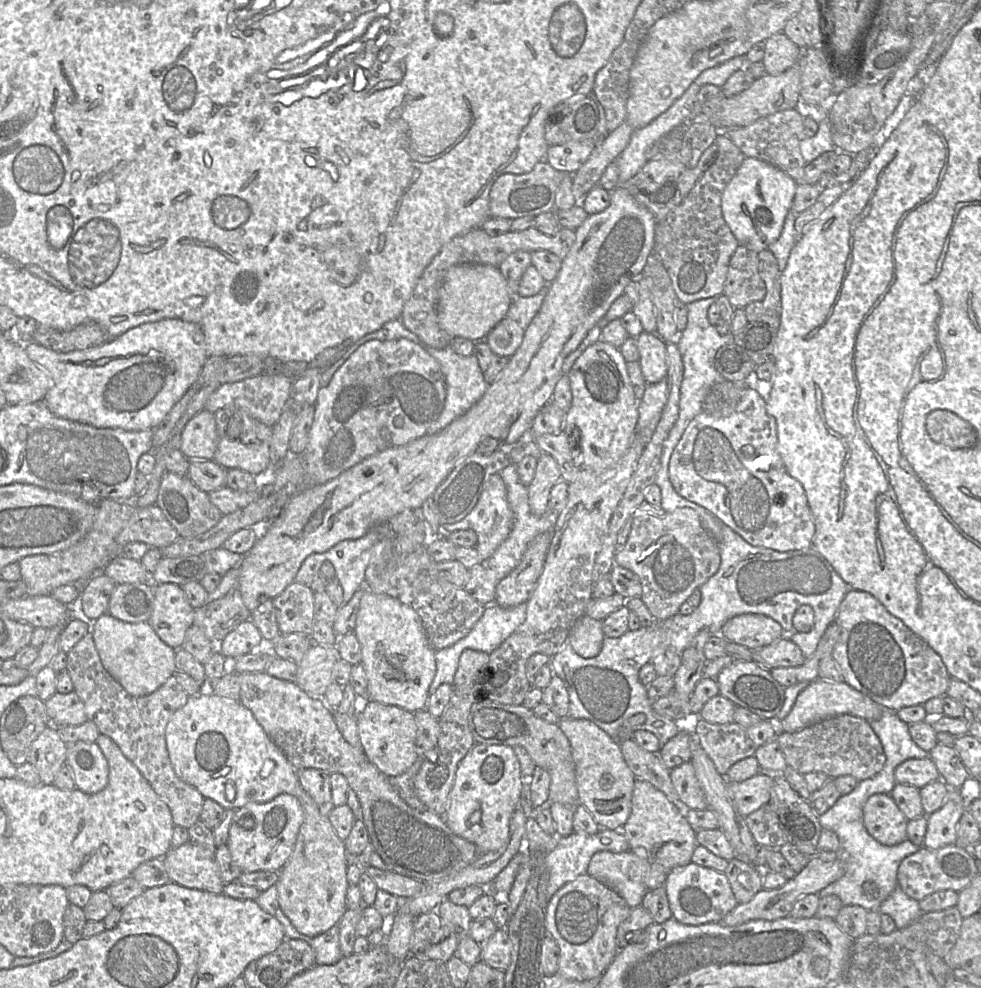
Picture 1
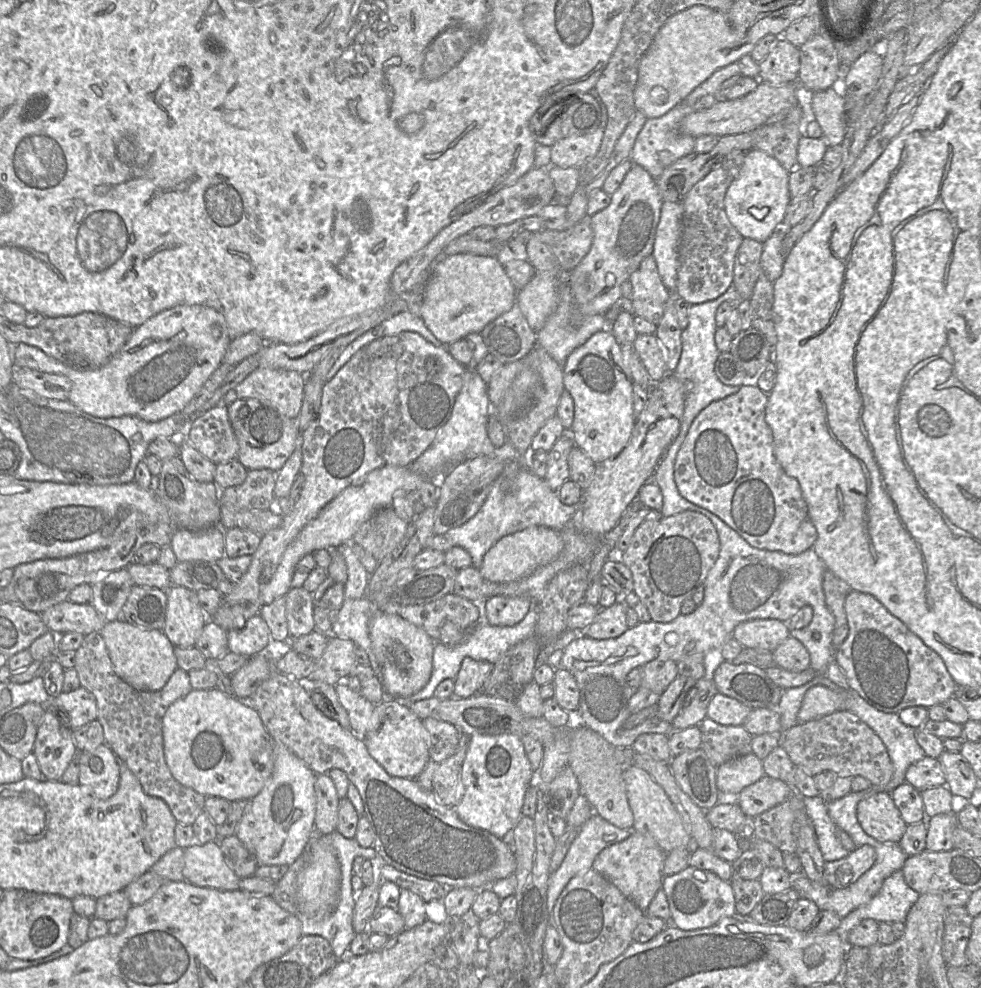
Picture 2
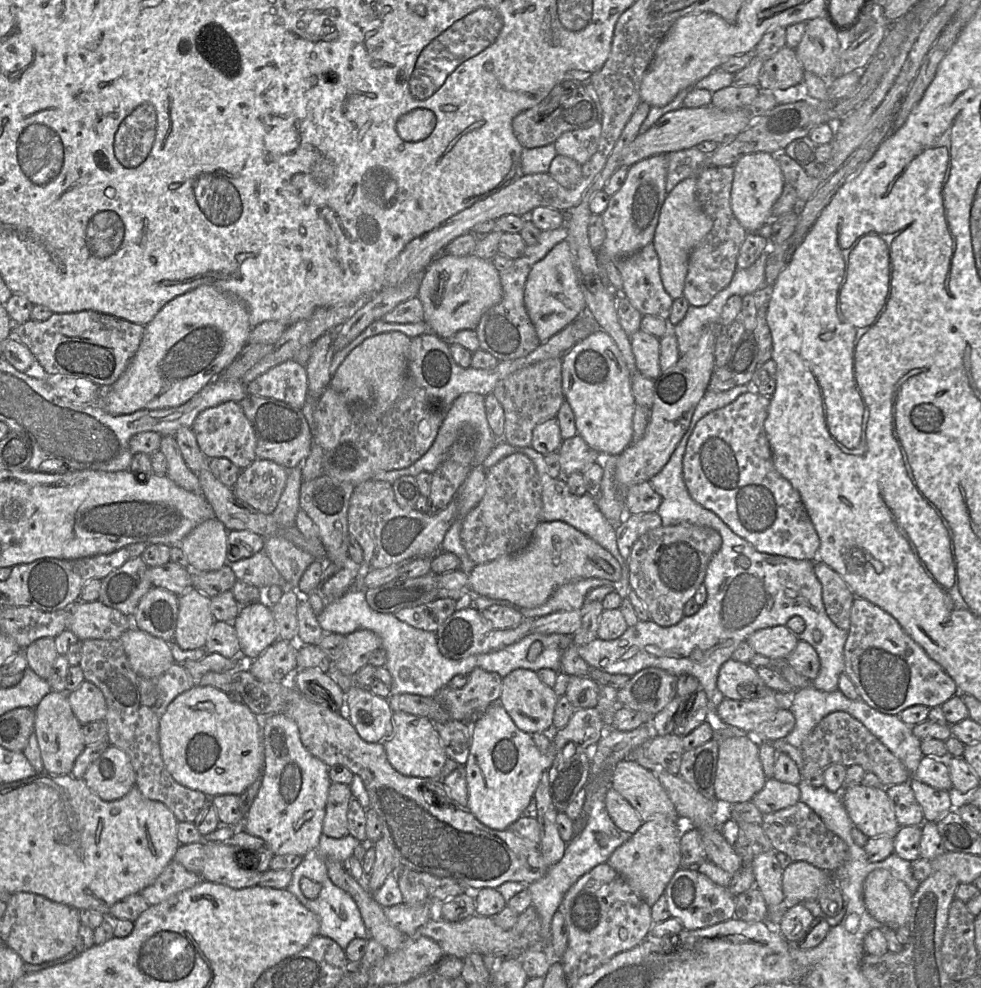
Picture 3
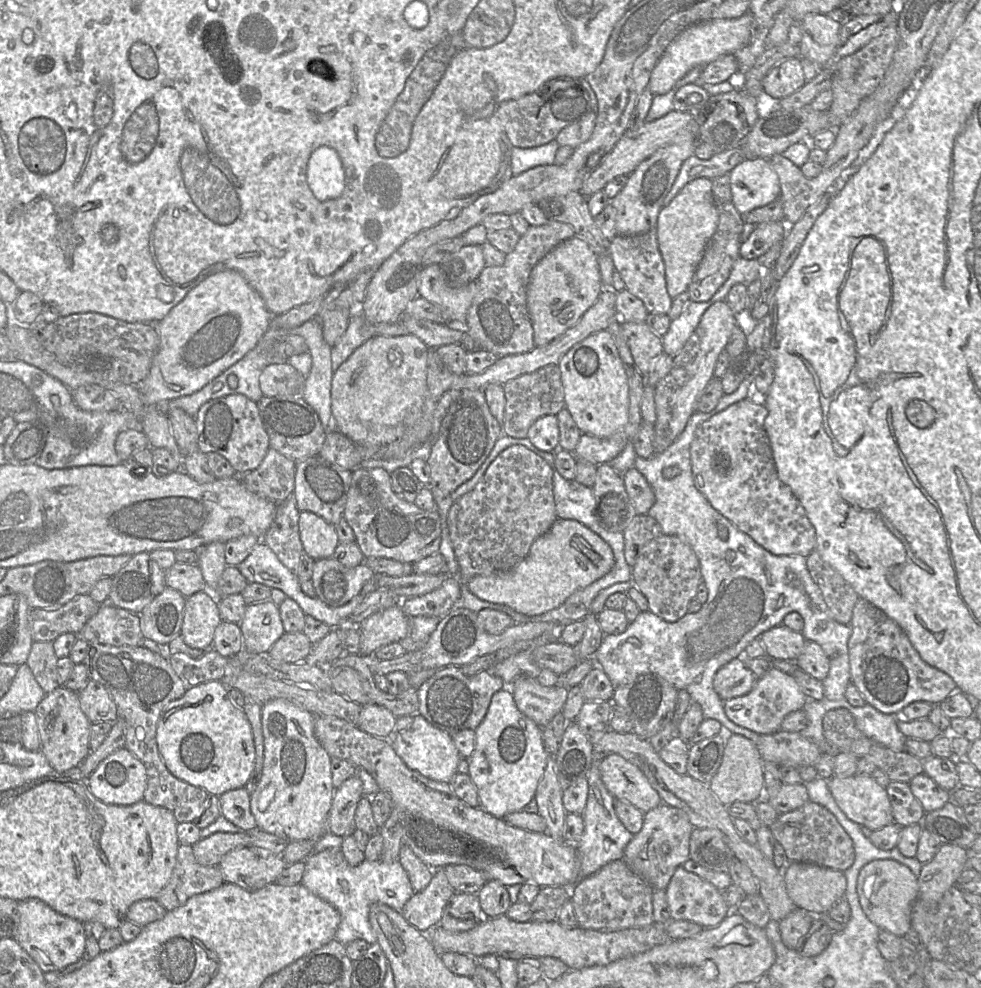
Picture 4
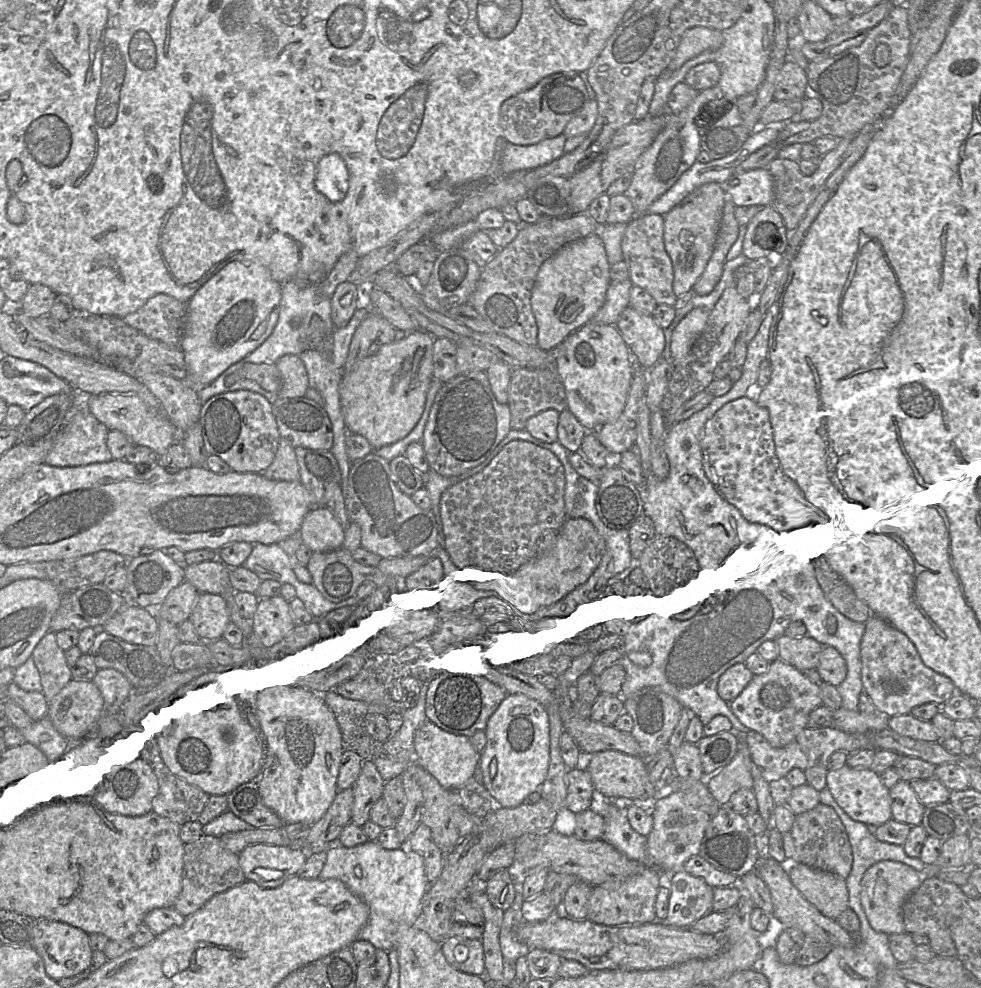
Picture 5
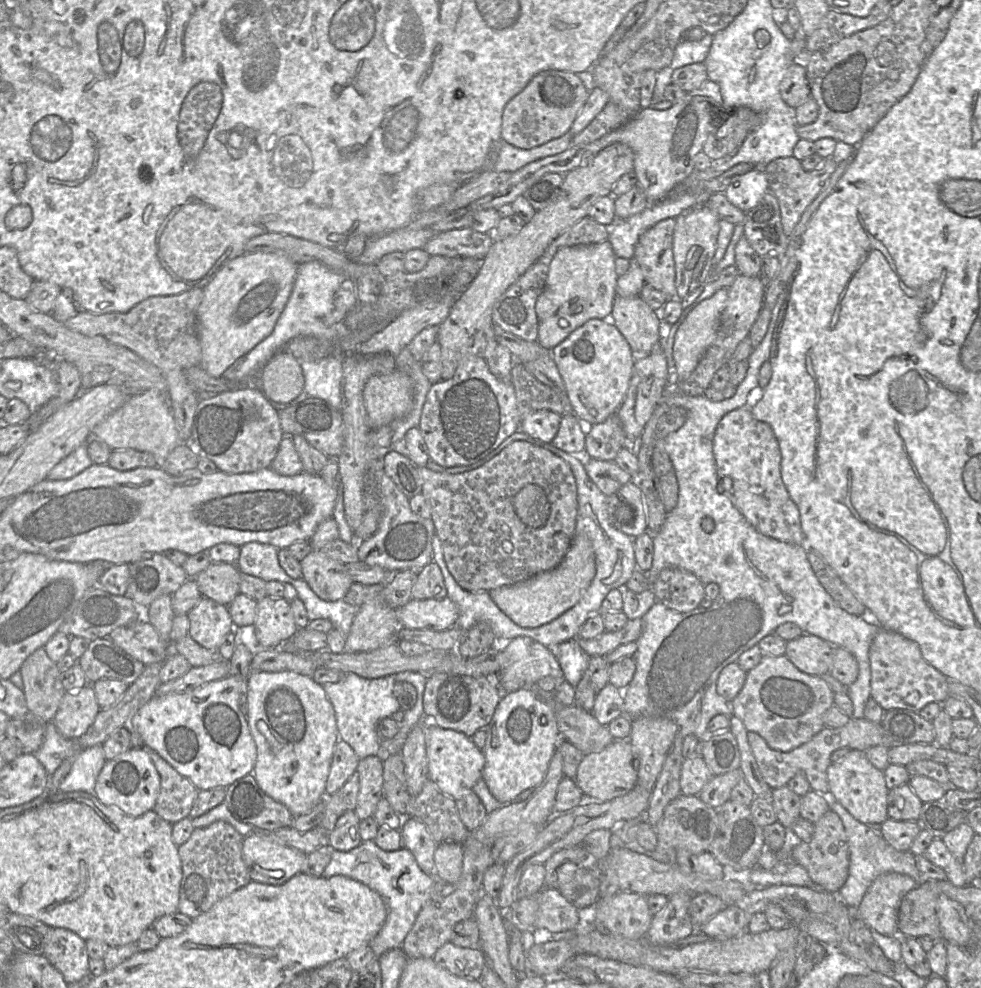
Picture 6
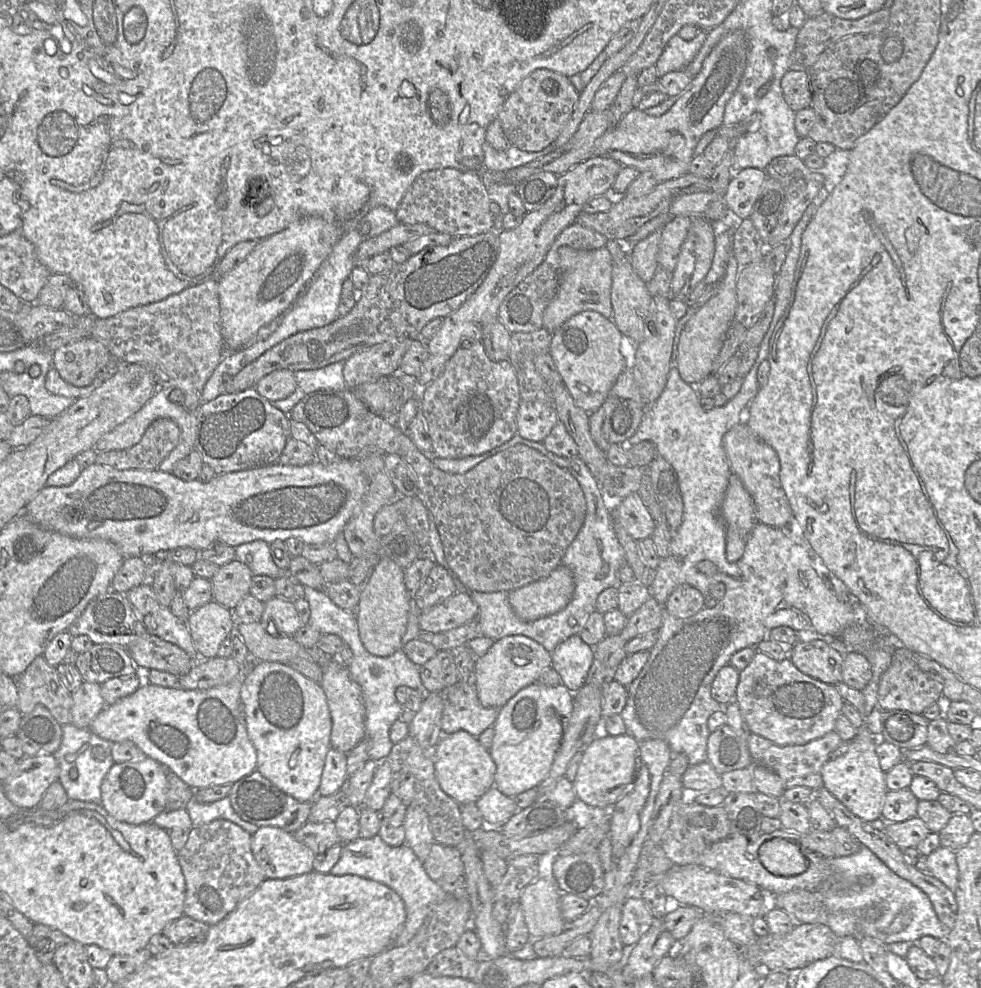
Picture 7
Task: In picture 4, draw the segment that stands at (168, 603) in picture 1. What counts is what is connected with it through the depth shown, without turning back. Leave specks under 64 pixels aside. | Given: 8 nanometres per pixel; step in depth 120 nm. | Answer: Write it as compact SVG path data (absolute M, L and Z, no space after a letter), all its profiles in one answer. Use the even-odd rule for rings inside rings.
M206 588L186 598L180 634L189 647L208 650L221 622L217 599Z

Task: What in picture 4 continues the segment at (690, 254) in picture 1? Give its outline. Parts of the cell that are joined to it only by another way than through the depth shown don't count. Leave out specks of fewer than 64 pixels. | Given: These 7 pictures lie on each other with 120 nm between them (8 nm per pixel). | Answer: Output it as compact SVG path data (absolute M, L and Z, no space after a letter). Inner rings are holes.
M728 173L717 177L712 181L713 200L718 211L719 221L716 232L709 240L687 290L690 300L693 302L706 302L710 300L726 282L734 262L740 257L739 251L742 244L741 233L743 231L744 222L742 215L733 204L730 174Z

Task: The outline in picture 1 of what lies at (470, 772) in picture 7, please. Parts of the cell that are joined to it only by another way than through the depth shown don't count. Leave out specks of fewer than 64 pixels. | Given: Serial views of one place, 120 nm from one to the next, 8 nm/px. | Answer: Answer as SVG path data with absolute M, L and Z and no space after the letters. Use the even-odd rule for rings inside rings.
M361 697L355 701L355 711L359 739L368 760L387 777L406 772L419 756L415 747L417 724L414 713Z

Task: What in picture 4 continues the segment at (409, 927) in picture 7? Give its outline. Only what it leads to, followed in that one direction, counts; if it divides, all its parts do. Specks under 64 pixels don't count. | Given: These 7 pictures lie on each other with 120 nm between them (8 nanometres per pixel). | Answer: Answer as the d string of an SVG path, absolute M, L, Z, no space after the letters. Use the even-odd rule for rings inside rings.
M325 832L316 842L314 849L307 855L301 884L311 893L331 904L340 914L340 923L335 933L335 939L347 946L356 939L363 939L369 945L377 943L377 936L369 922L369 909L374 903L385 904L401 913L406 902L415 894L408 874L399 860L386 863L381 860L364 860L357 866L351 866L341 850L343 837Z

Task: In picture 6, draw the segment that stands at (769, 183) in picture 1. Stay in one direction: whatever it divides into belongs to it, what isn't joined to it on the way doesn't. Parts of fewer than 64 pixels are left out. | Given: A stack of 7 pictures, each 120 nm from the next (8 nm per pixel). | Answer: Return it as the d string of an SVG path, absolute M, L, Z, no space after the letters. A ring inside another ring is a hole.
M762 167L734 176L723 192L726 198L745 213L754 208L769 189L767 176Z

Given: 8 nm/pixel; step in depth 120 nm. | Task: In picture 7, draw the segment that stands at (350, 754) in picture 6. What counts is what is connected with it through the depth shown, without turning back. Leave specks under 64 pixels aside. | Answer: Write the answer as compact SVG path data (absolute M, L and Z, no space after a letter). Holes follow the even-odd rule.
M330 748L318 788L318 796L330 796L343 789L347 783L347 754Z

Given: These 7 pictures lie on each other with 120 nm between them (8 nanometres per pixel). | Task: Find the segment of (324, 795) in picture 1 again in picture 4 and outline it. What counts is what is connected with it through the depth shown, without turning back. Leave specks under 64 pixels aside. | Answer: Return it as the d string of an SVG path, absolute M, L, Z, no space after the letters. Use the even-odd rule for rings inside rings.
M357 774L336 788L326 819L326 831L341 837L353 835L356 830L355 811L363 797L363 784Z

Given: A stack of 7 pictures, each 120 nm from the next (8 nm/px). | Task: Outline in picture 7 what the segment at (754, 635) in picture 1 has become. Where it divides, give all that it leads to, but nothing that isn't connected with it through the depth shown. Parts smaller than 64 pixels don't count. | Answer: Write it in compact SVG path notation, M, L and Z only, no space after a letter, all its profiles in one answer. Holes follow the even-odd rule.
M803 635L793 645L790 660L804 674L827 684L842 682L844 647L839 638Z

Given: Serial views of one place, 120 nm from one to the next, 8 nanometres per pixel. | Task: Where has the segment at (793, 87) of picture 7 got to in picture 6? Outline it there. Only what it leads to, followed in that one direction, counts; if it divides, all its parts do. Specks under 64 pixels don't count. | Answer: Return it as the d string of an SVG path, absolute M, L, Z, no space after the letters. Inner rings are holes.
M792 63L788 67L779 89L783 101L793 109L811 97L803 63Z

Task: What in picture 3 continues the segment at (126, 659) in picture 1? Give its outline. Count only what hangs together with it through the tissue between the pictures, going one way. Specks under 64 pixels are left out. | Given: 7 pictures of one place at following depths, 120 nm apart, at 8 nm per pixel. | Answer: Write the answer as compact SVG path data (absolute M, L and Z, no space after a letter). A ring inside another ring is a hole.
M136 627L126 630L119 638L132 669L146 678L162 675L175 662L170 642Z

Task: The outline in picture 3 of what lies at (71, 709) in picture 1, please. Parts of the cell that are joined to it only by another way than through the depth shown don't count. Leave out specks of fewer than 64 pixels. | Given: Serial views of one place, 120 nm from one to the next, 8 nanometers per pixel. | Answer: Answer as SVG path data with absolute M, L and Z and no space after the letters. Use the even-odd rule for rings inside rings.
M84 680L67 698L76 718L82 725L105 720L107 705L102 691L93 683Z

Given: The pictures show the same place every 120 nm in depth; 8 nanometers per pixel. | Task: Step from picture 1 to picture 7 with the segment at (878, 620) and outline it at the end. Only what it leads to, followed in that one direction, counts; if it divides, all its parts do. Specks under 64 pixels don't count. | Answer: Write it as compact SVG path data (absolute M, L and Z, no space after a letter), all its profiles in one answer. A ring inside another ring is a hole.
M893 646L891 662L879 681L878 708L882 711L903 710L922 714L931 704L940 701L942 701L940 683L923 672L912 659L896 653L896 646Z

